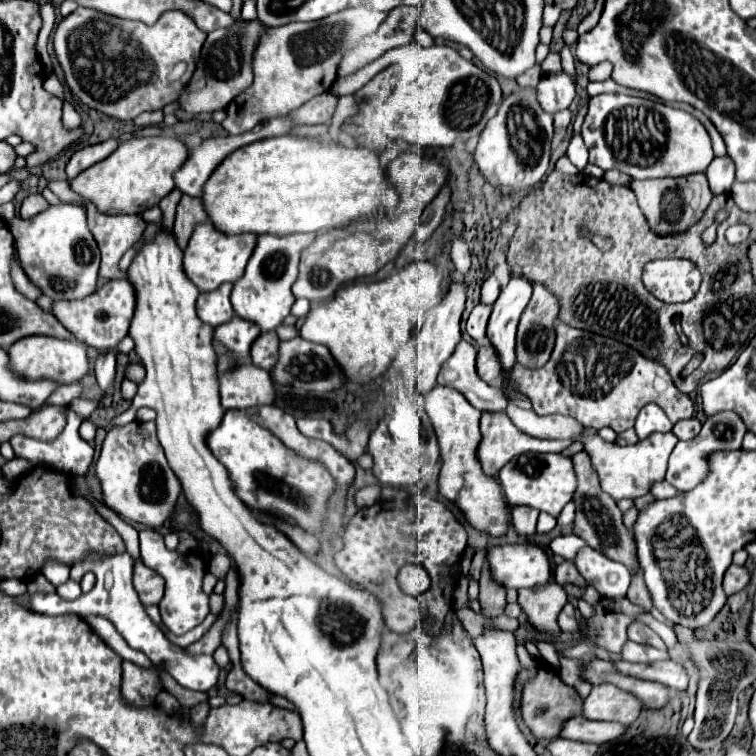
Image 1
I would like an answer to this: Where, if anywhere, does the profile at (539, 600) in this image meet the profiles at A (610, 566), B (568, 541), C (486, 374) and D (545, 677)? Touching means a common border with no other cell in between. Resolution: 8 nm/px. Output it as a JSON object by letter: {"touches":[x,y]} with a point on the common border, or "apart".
{"A":"apart","B":"apart","C":"apart","D":"apart"}

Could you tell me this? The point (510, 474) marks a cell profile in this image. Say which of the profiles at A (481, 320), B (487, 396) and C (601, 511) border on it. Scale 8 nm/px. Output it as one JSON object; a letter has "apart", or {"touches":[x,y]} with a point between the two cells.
{"A":"apart","B":"apart","C":{"touches":[575,477]}}

